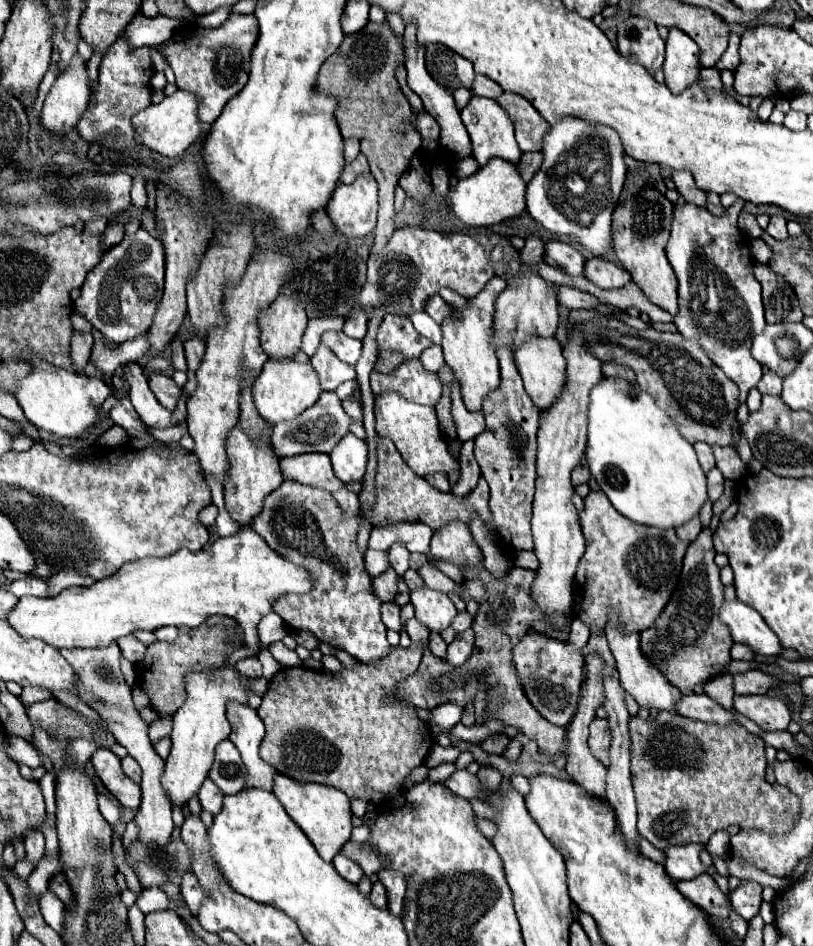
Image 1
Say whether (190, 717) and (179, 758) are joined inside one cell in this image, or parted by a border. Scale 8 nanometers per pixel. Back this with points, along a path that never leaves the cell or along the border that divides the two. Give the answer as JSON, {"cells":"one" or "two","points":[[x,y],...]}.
{"cells":"one","points":[[185,738]]}

